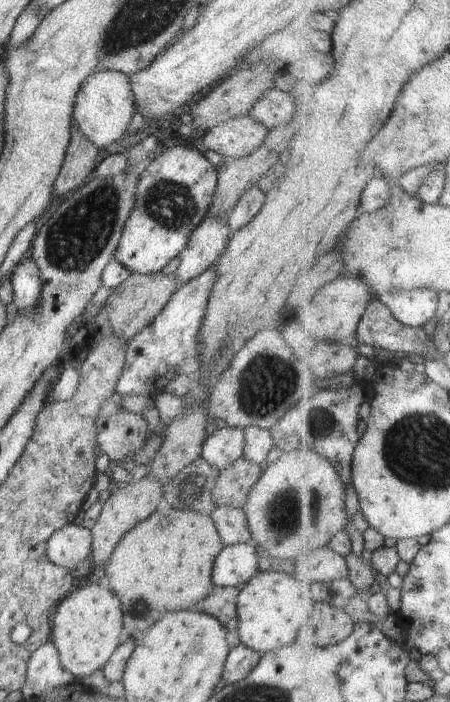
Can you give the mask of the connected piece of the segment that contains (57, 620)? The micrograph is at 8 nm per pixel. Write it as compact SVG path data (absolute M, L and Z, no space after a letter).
M83 581L78 588L71 591L70 596L64 600L53 611L51 617L51 641L58 650L62 666L73 674L76 679L90 681L95 674L99 674L101 668L108 662L116 647L120 644L120 633L122 632L122 604L118 596L105 584Z

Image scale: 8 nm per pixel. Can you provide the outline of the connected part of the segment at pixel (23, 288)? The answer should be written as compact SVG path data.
M29 254L14 267L9 277L13 286L13 302L16 304L17 312L26 312L38 306L42 296L42 277Z

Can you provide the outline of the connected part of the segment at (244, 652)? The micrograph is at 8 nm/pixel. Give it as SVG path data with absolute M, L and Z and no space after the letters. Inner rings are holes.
M242 644L232 647L224 664L222 682L228 685L244 680L258 664L261 656L260 652Z

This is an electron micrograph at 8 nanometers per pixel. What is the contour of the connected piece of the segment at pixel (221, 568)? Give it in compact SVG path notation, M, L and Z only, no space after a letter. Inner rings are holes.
M254 544L223 545L214 559L212 584L219 587L241 588L259 571Z

